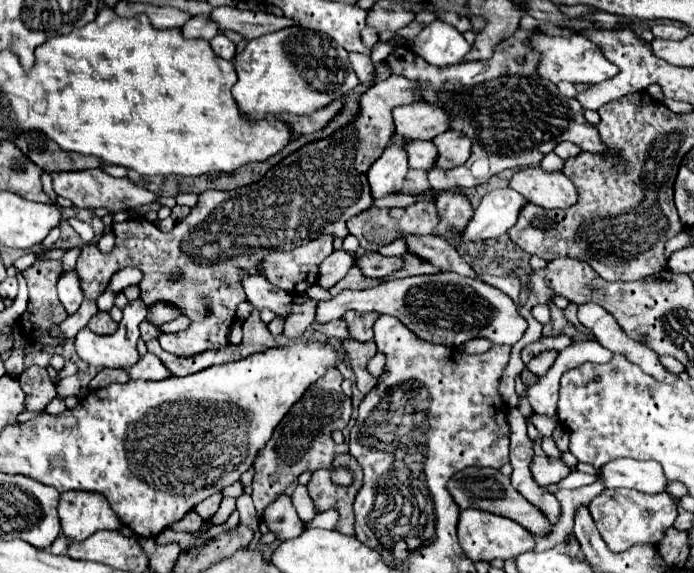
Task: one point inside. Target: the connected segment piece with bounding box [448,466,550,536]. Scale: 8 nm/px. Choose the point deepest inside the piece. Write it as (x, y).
(474, 487)

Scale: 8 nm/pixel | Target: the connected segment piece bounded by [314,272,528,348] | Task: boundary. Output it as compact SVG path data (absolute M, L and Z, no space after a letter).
M454 272L388 280L366 290L344 290L326 302L318 302L314 320L326 324L330 320L338 320L348 310L394 316L422 340L450 348L460 346L472 338L488 338L494 344L512 346L522 338L528 326L526 320L518 314L518 308L510 296L478 278L466 278Z

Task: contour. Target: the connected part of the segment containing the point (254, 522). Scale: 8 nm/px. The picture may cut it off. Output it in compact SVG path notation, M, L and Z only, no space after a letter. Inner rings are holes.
M240 496L238 500L236 500L236 508L238 508L238 512L240 512L240 522L244 524L244 526L248 526L250 530L254 530L254 532L258 532L260 530L260 518L258 518L258 512L256 512L256 508L254 508L254 504L252 504L252 498L250 496Z

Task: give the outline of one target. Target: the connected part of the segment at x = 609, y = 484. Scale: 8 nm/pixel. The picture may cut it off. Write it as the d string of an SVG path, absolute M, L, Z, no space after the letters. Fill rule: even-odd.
M618 458L600 468L600 478L606 488L634 488L646 494L664 492L668 480L654 460Z

